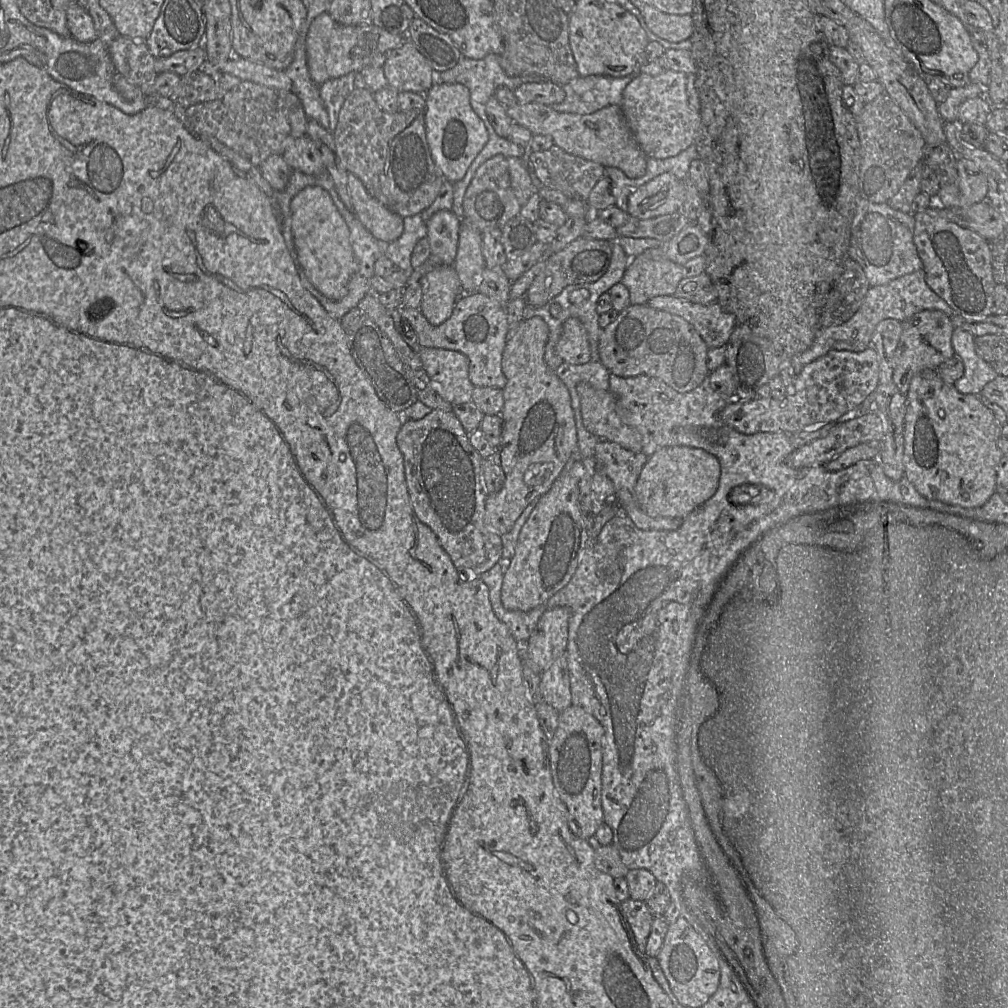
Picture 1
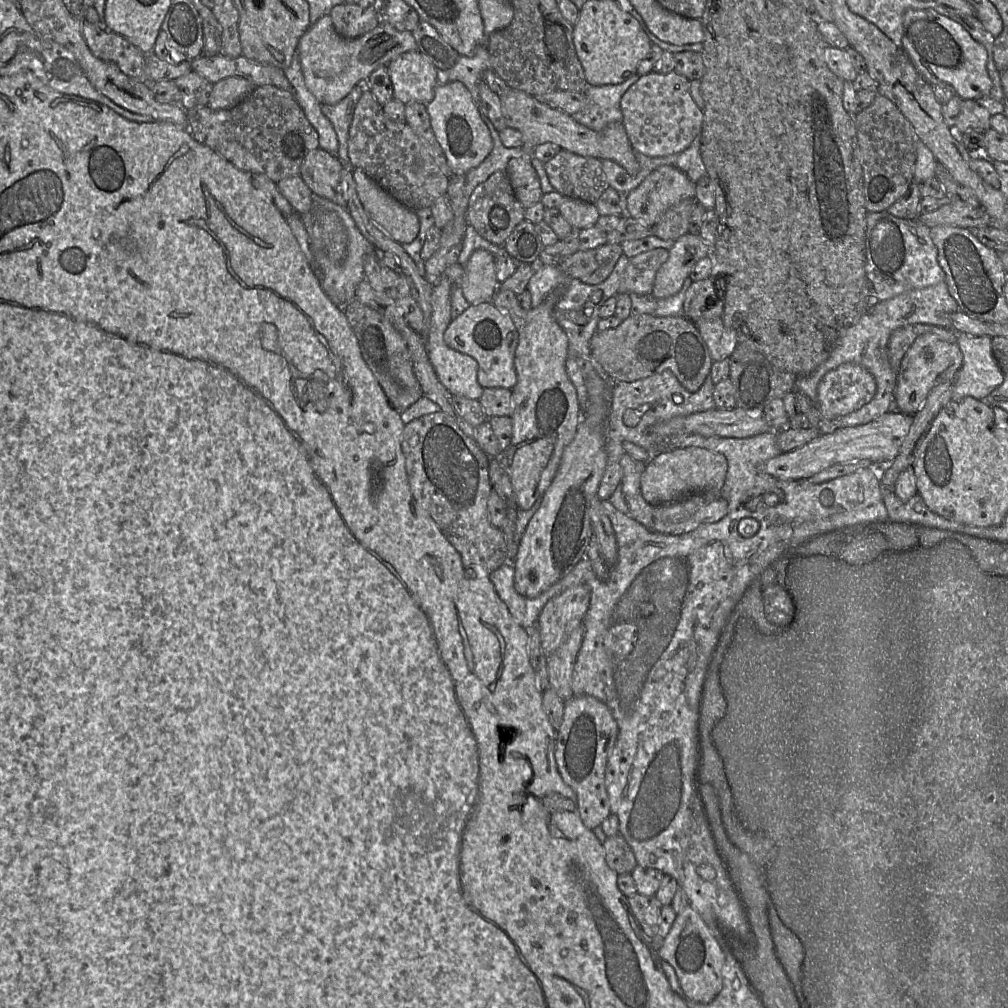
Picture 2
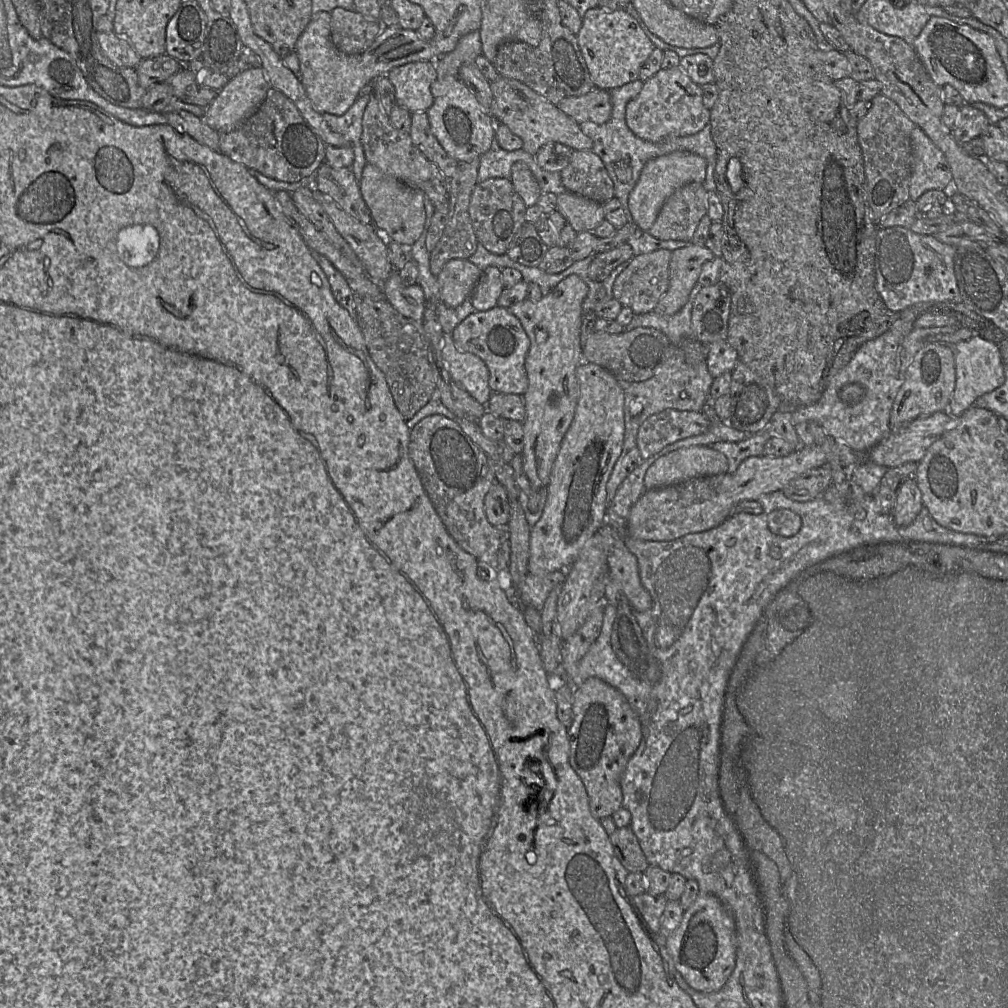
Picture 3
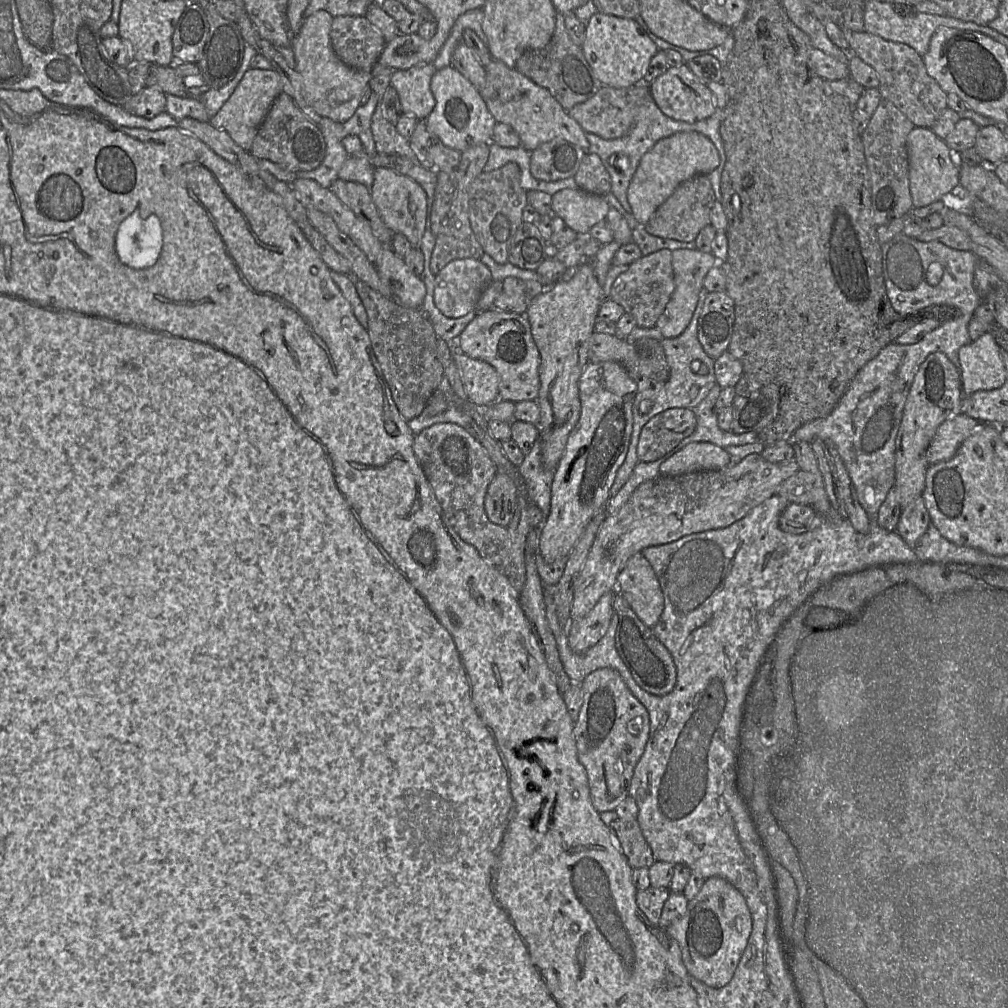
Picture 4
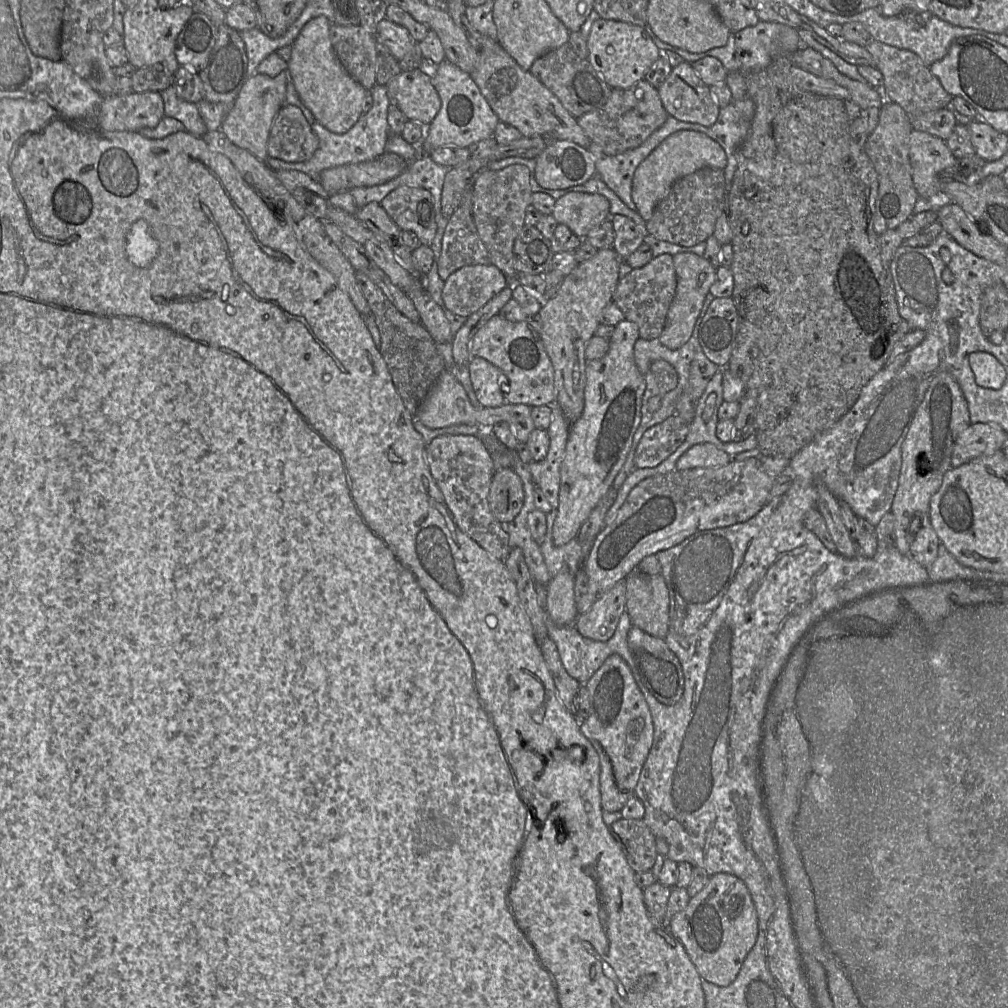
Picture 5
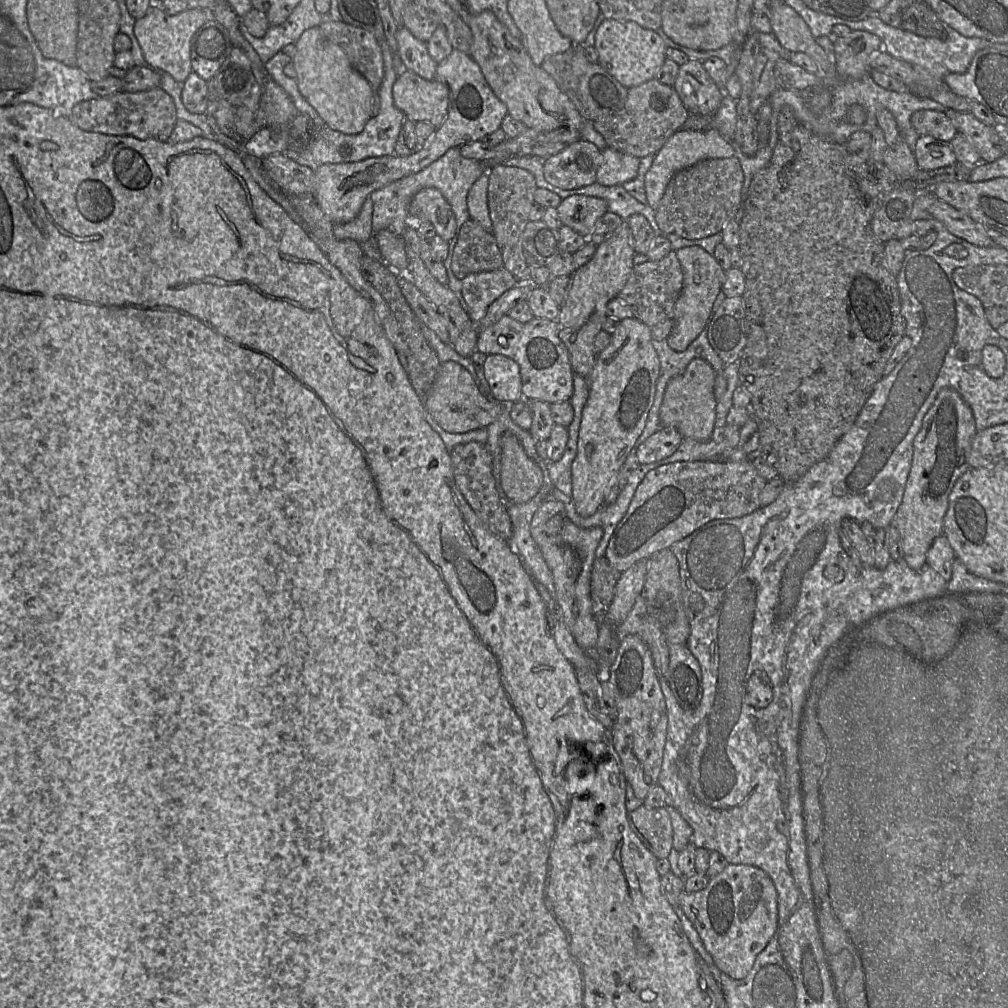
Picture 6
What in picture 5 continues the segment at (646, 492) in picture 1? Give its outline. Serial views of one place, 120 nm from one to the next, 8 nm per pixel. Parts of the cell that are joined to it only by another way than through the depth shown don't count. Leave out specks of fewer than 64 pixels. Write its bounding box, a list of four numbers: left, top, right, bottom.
[675,443,732,469]

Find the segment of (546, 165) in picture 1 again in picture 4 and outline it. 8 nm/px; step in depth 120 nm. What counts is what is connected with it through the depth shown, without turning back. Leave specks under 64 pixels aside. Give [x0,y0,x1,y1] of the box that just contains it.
[573,151,611,196]

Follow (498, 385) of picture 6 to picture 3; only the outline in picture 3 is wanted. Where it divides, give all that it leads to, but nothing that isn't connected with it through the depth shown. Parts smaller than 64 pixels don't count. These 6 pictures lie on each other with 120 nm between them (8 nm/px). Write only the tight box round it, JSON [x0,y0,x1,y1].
[441,332,493,406]

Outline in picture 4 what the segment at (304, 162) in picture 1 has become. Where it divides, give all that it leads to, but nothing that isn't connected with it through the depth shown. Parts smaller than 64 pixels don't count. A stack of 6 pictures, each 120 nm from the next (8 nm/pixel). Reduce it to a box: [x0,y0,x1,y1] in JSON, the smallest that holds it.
[329,178,394,246]

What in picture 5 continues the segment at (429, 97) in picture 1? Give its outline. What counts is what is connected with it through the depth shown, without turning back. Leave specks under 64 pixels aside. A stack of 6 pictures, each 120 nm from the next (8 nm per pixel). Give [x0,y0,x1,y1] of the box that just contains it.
[417,60,500,155]

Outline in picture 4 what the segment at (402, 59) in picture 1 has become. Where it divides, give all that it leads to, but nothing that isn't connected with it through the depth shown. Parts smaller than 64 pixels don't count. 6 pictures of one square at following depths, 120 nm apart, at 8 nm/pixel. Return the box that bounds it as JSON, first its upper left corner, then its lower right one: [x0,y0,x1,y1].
[391,64,436,120]

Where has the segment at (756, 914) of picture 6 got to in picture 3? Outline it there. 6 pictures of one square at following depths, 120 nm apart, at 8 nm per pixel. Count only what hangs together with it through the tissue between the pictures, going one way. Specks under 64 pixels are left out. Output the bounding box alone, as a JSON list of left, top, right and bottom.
[663,893,735,992]

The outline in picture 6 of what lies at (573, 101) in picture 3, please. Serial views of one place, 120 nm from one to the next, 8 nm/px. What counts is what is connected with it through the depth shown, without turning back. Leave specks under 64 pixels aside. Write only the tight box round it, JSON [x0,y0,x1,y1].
[593,79,690,158]

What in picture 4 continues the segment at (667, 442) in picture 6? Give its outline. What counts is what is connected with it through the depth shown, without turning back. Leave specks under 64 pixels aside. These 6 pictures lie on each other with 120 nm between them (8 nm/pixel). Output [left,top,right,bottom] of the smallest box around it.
[637,408,696,462]

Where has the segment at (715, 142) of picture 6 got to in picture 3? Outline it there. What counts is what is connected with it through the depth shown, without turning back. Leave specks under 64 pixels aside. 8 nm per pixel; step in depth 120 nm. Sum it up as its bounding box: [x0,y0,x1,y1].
[628,151,706,231]

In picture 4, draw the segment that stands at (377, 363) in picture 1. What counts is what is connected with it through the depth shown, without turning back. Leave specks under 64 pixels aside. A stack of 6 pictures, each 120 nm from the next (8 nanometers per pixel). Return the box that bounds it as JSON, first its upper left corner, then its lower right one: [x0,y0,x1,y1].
[356,280,446,421]

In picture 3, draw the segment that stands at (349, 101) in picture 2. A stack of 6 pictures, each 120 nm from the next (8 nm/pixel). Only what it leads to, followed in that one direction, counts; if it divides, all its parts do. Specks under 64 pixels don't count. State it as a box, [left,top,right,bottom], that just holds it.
[322,95,369,182]

